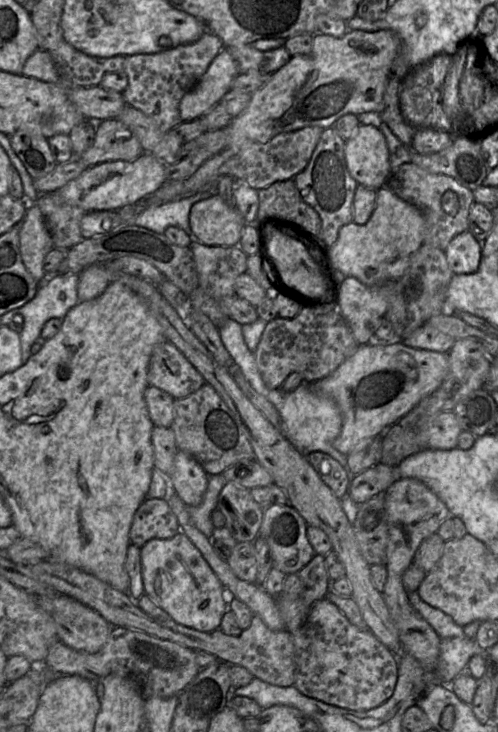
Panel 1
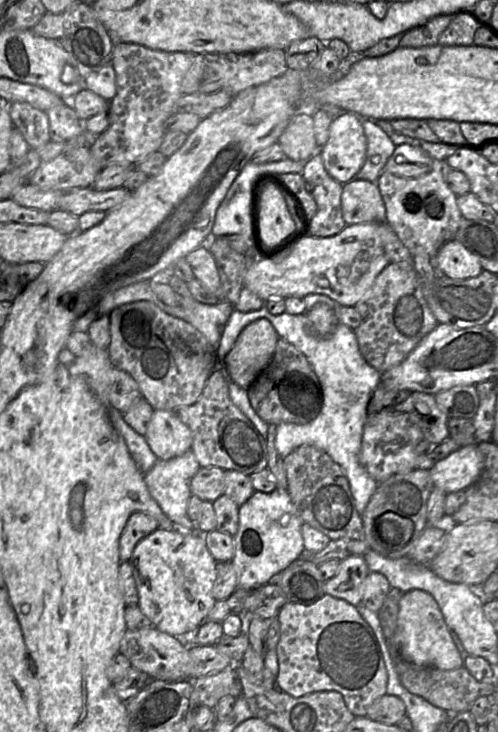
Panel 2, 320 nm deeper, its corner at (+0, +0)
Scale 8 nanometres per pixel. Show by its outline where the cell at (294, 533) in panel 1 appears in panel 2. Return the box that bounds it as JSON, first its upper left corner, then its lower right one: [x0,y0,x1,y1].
[232,488,306,590]

